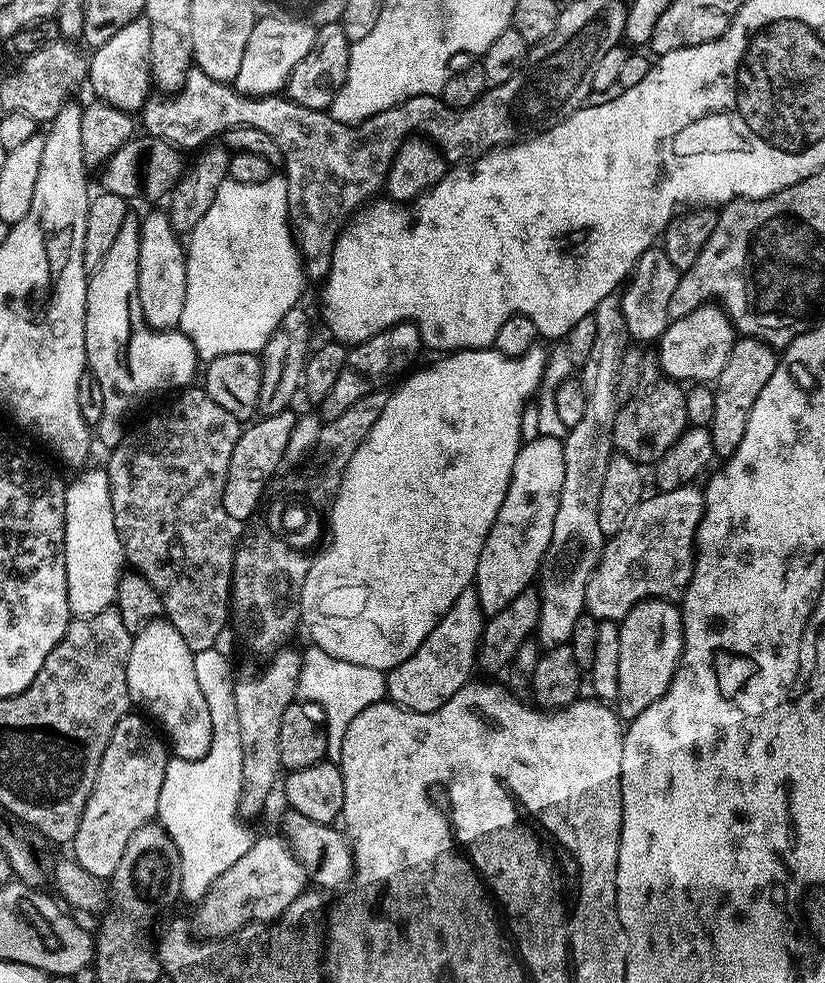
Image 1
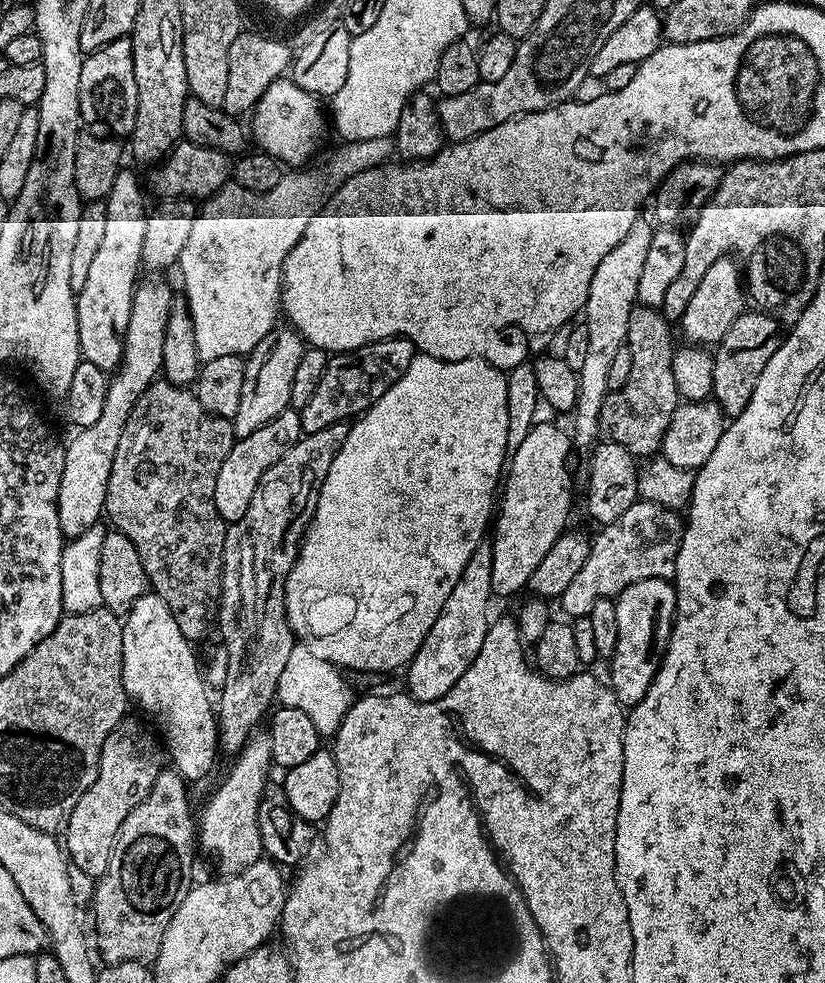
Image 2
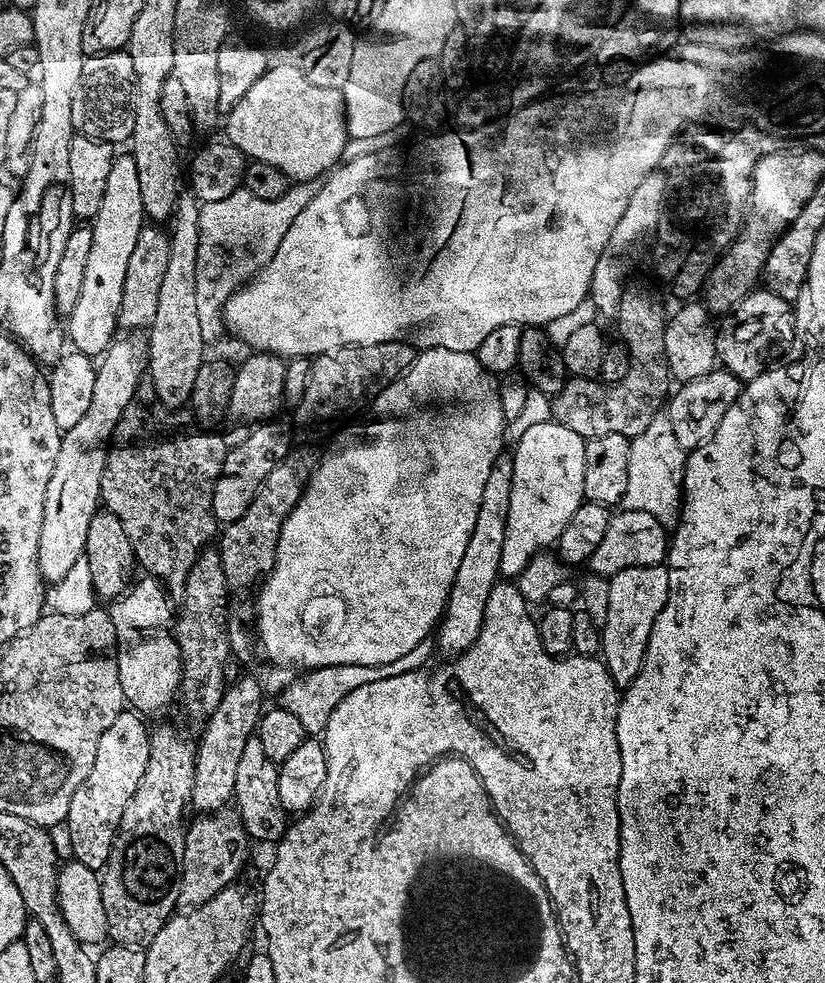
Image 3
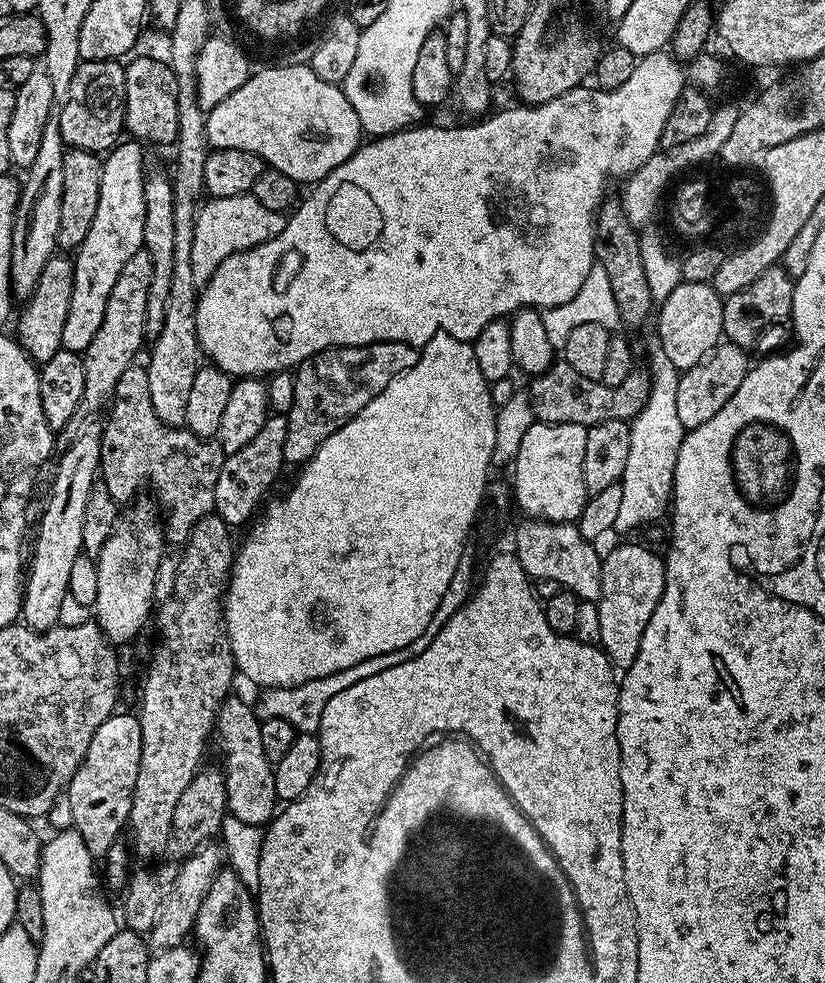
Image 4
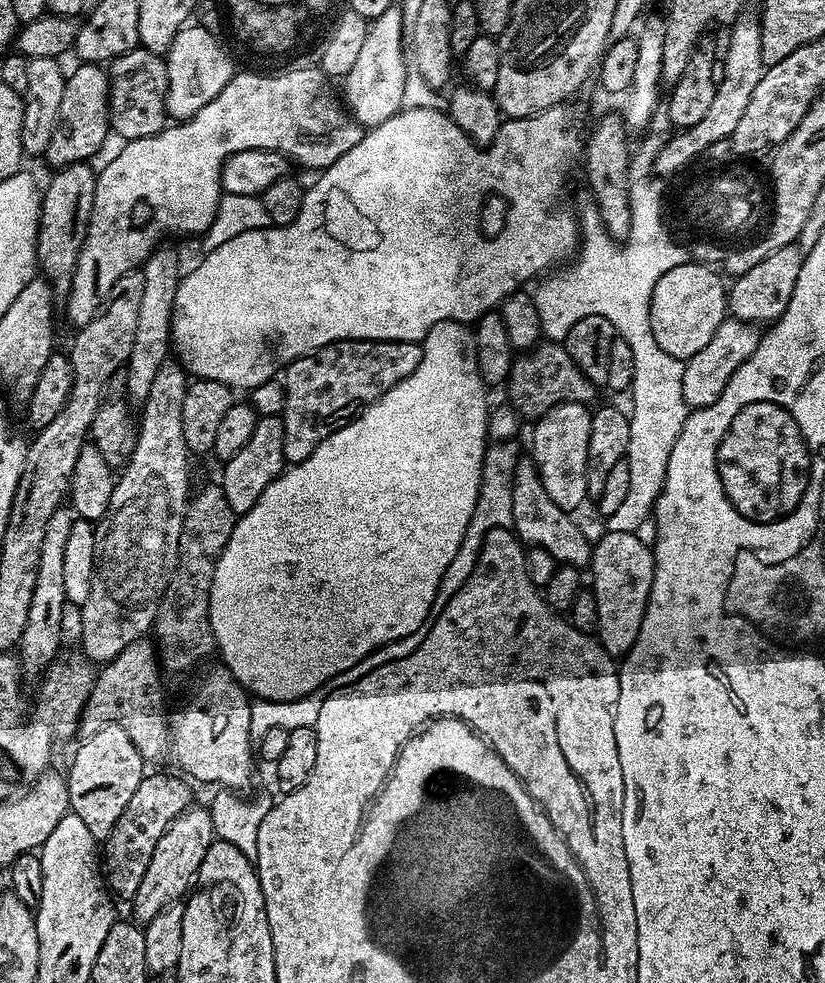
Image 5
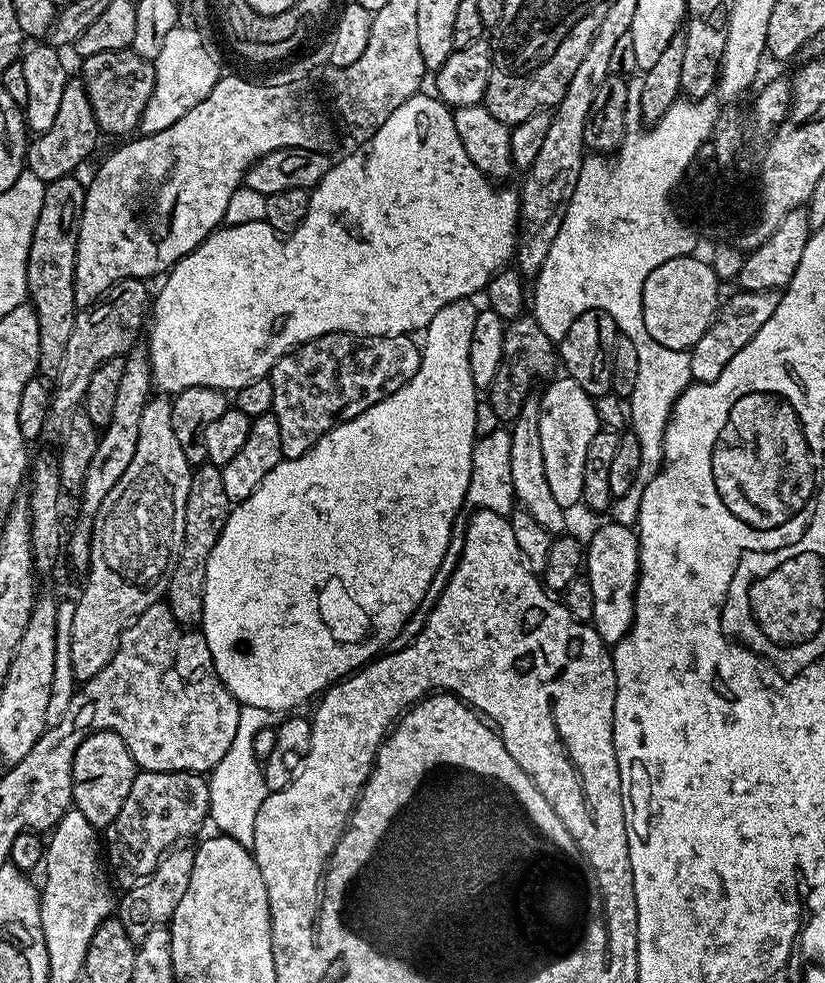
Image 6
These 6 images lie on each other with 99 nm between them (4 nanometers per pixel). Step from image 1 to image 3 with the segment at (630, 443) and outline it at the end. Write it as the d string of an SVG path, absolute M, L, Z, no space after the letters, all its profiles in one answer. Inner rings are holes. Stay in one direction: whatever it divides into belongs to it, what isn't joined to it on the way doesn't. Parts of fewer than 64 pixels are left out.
M632 286L625 287L622 298L618 302L618 314L614 317L614 324L620 327L619 339L628 346L628 353L630 354L630 370L626 370L626 378L622 378L622 382L617 384L605 384L597 382L592 378L569 378L565 380L562 390L558 390L558 394L551 397L552 417L558 424L565 424L570 426L570 430L574 430L574 434L583 436L585 441L593 440L594 438L602 438L602 434L622 434L626 437L637 436L642 434L642 430L646 430L646 426L650 426L650 422L654 422L656 416L661 415L662 409L665 407L666 401L670 396L670 373L668 370L668 359L666 358L666 326L668 325L669 309L664 309L664 300L652 288L632 288Z

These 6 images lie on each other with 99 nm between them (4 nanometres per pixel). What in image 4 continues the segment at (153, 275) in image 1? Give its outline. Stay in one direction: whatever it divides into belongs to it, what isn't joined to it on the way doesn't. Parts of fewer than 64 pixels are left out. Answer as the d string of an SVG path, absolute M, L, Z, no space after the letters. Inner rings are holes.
M85 427L63 451L40 525L34 528L36 541L30 544L30 563L26 568L24 598L20 605L23 623L35 632L45 632L60 623L62 598L70 595L72 571L76 568L76 559L82 556L82 510L86 510L86 498L100 470L100 428Z

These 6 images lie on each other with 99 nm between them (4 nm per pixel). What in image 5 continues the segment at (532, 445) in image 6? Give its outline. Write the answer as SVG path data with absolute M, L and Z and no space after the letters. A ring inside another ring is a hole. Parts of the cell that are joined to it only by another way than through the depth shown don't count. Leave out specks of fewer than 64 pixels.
M520 458L514 470L514 518L512 528L525 545L541 548L557 563L569 567L587 567L591 563L592 544L584 532L571 520L569 513L546 494L542 486L540 471L531 459Z

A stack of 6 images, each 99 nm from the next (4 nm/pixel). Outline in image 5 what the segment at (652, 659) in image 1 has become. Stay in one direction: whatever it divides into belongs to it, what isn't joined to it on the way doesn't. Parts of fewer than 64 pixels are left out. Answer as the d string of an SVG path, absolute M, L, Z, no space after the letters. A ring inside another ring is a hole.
M634 532L603 533L600 541L592 544L590 591L598 602L598 639L600 645L613 656L623 658L638 642L638 630L642 630L642 618L646 614L646 602L650 598L650 586L654 586L653 549Z

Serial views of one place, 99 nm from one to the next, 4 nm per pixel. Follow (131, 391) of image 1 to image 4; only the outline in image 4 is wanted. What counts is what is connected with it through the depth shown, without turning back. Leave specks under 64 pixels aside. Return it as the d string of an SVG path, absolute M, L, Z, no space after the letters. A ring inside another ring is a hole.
M117 143L103 157L102 190L98 194L98 210L94 210L94 222L90 222L90 230L80 247L74 252L74 290L70 294L70 310L66 314L66 327L62 330L61 348L71 352L83 353L90 344L90 337L98 332L102 326L102 314L106 314L106 298L110 298L110 290L114 290L114 282L118 282L118 274L122 274L122 266L134 258L136 252L144 246L142 226L146 222L146 208L144 202L144 164L145 149L139 143Z

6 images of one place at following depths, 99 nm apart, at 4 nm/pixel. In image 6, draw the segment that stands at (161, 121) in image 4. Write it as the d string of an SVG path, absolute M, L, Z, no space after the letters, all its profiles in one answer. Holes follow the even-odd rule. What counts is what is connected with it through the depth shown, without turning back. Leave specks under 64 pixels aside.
M129 49L106 50L106 54L90 54L83 57L84 64L78 72L83 80L90 104L94 110L97 129L108 136L128 138L139 129L146 102L150 102L150 90L154 90L154 63Z

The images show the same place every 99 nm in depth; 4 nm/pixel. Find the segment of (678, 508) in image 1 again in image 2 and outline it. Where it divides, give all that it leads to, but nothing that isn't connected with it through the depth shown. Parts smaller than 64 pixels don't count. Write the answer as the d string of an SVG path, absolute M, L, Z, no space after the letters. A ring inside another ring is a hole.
M643 498L637 499L636 504L630 506L630 510L626 510L626 514L622 514L622 518L603 525L599 529L600 533L591 537L590 558L586 558L586 563L582 565L582 570L578 570L574 582L570 582L570 586L566 586L564 593L558 597L558 604L565 612L561 613L568 618L589 615L591 608L599 599L615 598L622 590L626 590L626 586L630 586L634 582L642 582L642 578L672 580L676 575L678 546L682 542L685 527L685 521L679 511L663 508Z

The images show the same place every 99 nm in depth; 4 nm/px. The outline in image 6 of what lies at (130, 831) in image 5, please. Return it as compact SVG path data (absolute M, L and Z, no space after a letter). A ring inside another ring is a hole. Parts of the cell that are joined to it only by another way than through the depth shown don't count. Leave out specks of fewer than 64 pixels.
M137 771L130 794L126 794L122 810L118 810L118 818L114 818L102 832L106 864L115 883L127 890L148 879L166 853L187 841L184 840L187 836L194 835L204 820L206 824L209 806L210 790L201 773Z

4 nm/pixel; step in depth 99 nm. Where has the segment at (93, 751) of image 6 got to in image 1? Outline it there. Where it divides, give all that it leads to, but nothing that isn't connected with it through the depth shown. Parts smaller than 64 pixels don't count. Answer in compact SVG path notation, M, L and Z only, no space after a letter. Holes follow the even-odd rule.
M129 714L120 719L118 726L114 726L114 734L110 734L110 742L106 742L106 754L102 754L102 762L98 766L94 790L90 790L86 810L82 810L78 834L74 834L70 845L71 859L75 860L78 866L82 866L86 874L94 874L94 878L102 881L107 881L114 874L114 870L118 870L122 854L126 854L126 846L129 845L130 838L134 838L137 830L157 819L159 794L162 791L163 776L166 774L170 752L165 741L160 741L156 737L157 729L143 715L140 716Z

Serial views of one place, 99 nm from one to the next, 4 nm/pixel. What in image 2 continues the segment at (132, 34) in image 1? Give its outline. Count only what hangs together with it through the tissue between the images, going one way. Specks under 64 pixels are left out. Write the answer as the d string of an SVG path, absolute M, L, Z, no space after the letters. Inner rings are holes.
M131 39L115 40L85 55L78 98L83 127L91 135L131 137L134 122L138 118L138 82L134 82Z

